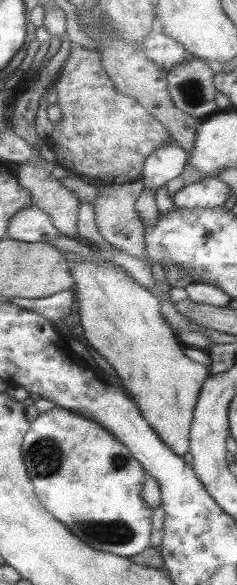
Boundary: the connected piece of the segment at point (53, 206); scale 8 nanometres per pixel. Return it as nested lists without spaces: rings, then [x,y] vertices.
[[[31,162],[17,165],[16,179],[18,186],[25,189],[26,194],[32,198],[32,205],[36,209],[47,213],[51,224],[55,226],[55,229],[60,235],[67,239],[83,243],[77,234],[77,209],[79,208],[80,202],[67,187],[63,187],[58,179],[52,178],[45,168],[33,166]]]

